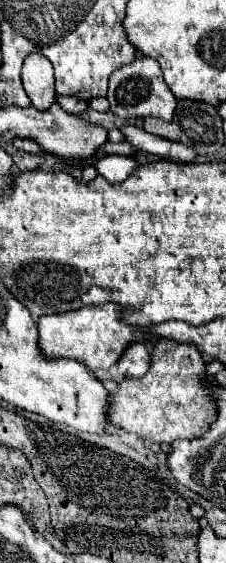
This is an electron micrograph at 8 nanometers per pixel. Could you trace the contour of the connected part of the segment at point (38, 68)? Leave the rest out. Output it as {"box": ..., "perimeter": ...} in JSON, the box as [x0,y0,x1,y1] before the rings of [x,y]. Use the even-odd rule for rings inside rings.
{"box":[21,54,55,110],"perimeter":[[[29,54],[21,70],[23,88],[37,110],[47,110],[55,104],[55,80],[51,62],[43,54]]]}

